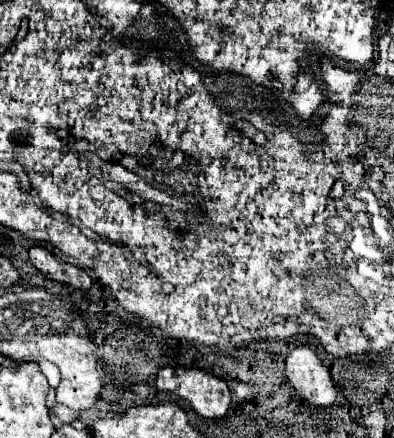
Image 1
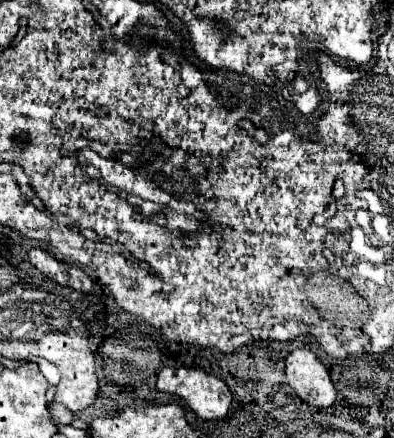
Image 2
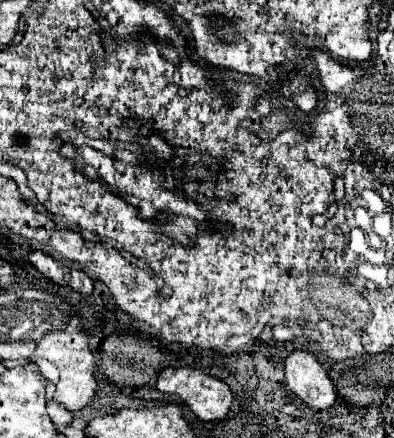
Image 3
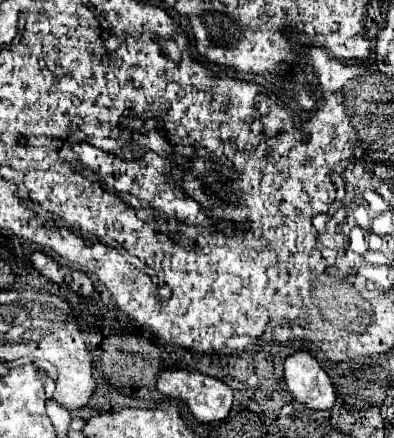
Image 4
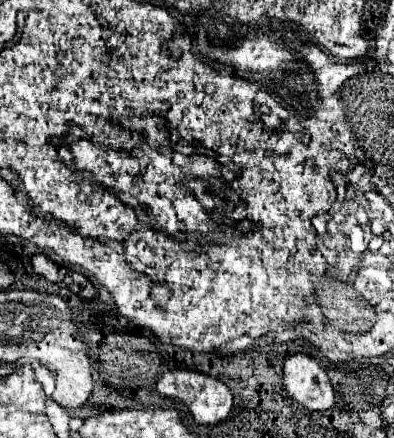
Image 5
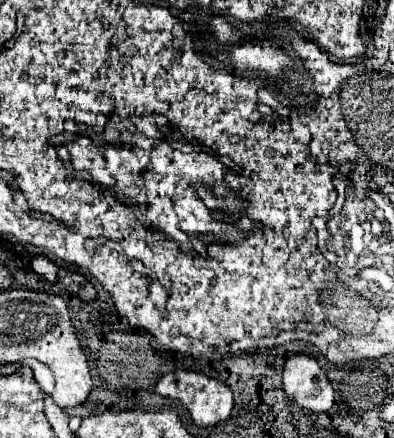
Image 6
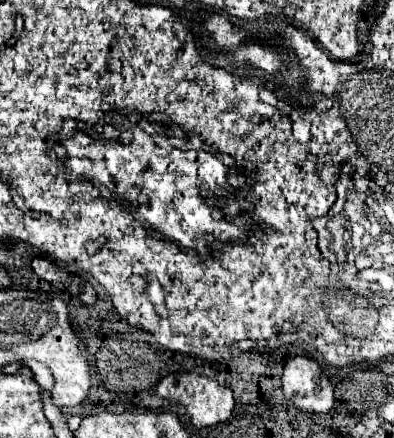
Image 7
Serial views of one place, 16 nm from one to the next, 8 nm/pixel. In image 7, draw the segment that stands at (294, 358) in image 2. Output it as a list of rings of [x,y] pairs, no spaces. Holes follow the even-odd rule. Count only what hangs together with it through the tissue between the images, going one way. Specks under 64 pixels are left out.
[[[294,356],[286,362],[282,390],[298,408],[308,412],[328,412],[334,404],[334,390],[316,360]]]

